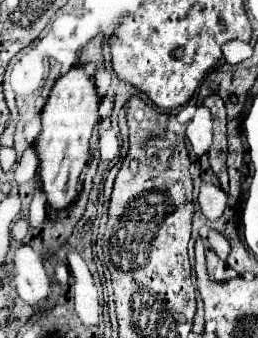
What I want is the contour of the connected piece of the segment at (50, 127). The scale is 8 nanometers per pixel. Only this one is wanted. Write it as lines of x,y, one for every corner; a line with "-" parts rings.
75,66
55,82
41,112
41,136
35,144
39,156
39,182
47,204
55,212
69,208
79,194
79,174
89,160
91,134
99,120
97,108
99,98
93,78
85,74
81,66

